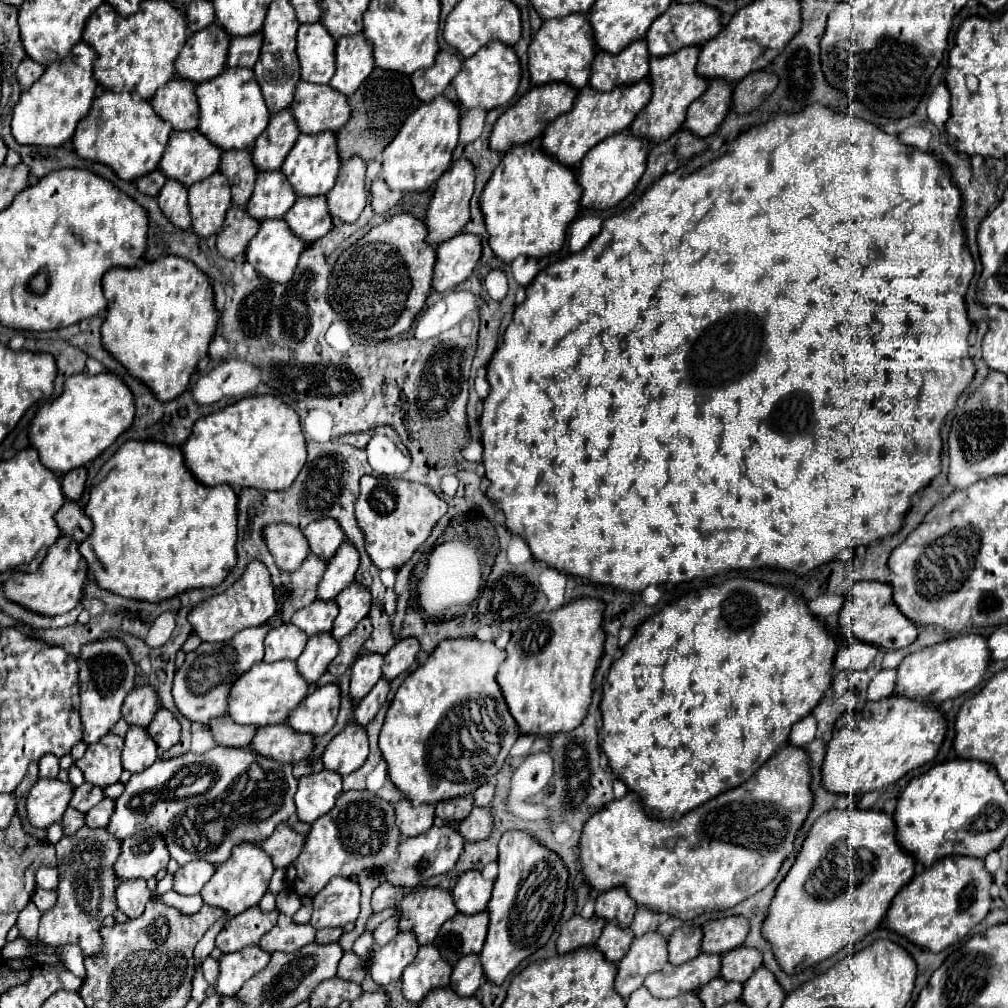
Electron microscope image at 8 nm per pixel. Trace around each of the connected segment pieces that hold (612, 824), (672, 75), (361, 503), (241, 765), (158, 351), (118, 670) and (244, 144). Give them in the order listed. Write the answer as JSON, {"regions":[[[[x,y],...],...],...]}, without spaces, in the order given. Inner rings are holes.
{"regions":[[[[785,744],[755,772],[755,776],[751,776],[751,780],[743,782],[739,788],[731,788],[731,792],[715,796],[715,800],[701,804],[679,820],[667,822],[649,818],[643,810],[641,798],[635,792],[627,792],[625,798],[613,800],[603,812],[591,816],[583,828],[579,858],[583,862],[585,880],[599,892],[625,886],[637,904],[681,920],[691,920],[703,912],[731,908],[771,884],[785,858],[793,852],[797,832],[813,804],[809,788],[809,754],[799,746]]],[[[691,46],[691,48],[681,48],[679,52],[675,52],[671,56],[651,58],[649,82],[653,86],[653,96],[651,96],[649,104],[637,114],[637,118],[629,126],[631,134],[635,134],[639,138],[649,138],[653,142],[663,142],[683,126],[689,104],[693,100],[697,100],[707,90],[707,84],[709,84],[707,78],[697,74],[699,52],[701,52],[701,48]]],[[[361,478],[361,494],[355,506],[359,526],[365,532],[365,550],[379,570],[401,568],[429,538],[433,526],[447,514],[447,502],[429,486],[399,478]]],[[[217,746],[205,754],[187,752],[171,760],[157,760],[147,770],[133,774],[131,780],[125,784],[125,792],[117,798],[115,812],[107,828],[119,840],[129,838],[143,828],[155,828],[163,832],[171,858],[175,858],[181,866],[191,860],[207,860],[211,864],[221,864],[231,856],[231,848],[235,844],[245,840],[263,842],[273,834],[277,824],[285,822],[291,814],[295,814],[295,792],[297,778],[293,776],[293,764],[283,764],[279,760],[255,754],[251,748]],[[205,776],[211,778],[209,788],[205,792],[189,794],[189,790],[193,790],[191,786]]],[[[163,256],[153,262],[143,262],[135,268],[111,268],[103,276],[103,292],[109,302],[107,318],[101,328],[103,344],[107,344],[107,350],[135,378],[143,380],[143,384],[147,384],[163,402],[181,396],[197,368],[199,358],[207,356],[219,322],[219,310],[215,306],[215,292],[209,276],[199,272],[191,260],[181,256]]],[[[103,638],[81,646],[77,656],[79,664],[79,686],[81,686],[81,722],[83,722],[83,740],[87,744],[101,740],[111,732],[121,718],[121,706],[127,694],[135,688],[135,660],[131,652],[119,638]]],[[[225,68],[219,76],[197,84],[195,88],[199,100],[199,126],[197,130],[205,134],[213,144],[223,150],[231,148],[251,148],[257,136],[267,128],[271,112],[265,106],[261,88],[249,68]]]]}

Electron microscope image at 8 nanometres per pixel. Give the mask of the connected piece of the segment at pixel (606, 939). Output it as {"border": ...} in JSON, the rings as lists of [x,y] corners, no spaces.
{"border":[[[611,920],[605,924],[603,934],[597,940],[597,948],[605,954],[607,960],[619,962],[627,954],[633,940],[635,940],[635,934],[629,928],[621,928],[615,920]]]}

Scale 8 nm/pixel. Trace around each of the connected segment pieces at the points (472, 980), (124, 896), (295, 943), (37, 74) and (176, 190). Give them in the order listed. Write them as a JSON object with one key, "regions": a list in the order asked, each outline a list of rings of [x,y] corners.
{"regions":[[[[479,954],[463,956],[455,966],[451,974],[451,988],[459,996],[473,996],[477,988],[483,984],[485,972],[479,962]]],[[[143,878],[119,882],[117,904],[119,904],[119,910],[125,912],[129,918],[139,918],[149,900],[151,900],[151,892]]],[[[291,922],[289,926],[275,926],[269,930],[259,946],[267,952],[295,952],[303,948],[305,944],[311,944],[315,940],[315,928],[311,924],[295,924]]],[[[25,58],[23,64],[19,64],[19,68],[17,68],[17,78],[19,78],[21,88],[23,88],[23,90],[31,88],[31,84],[33,84],[35,80],[39,80],[43,72],[45,72],[45,66],[37,64],[37,62],[31,60],[31,58]]],[[[167,180],[167,184],[159,192],[159,206],[163,214],[171,220],[171,224],[183,230],[191,228],[187,188],[179,180]]]]}

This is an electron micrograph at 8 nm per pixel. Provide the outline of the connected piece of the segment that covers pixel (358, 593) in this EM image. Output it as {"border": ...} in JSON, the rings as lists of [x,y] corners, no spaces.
{"border":[[[353,582],[343,592],[339,592],[339,596],[335,600],[339,604],[339,616],[333,622],[331,634],[337,640],[341,640],[343,636],[347,636],[357,626],[357,622],[361,618],[365,618],[369,614],[371,592],[367,588],[363,588],[363,584]]]}

